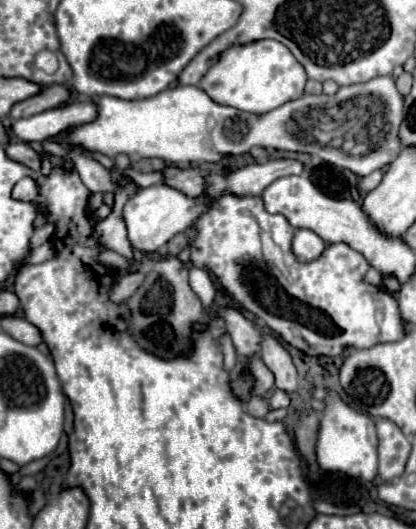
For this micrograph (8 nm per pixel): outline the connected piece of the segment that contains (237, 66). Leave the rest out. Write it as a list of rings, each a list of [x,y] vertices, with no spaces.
[[[263,38],[249,44],[235,44],[223,50],[217,62],[199,80],[199,88],[217,104],[233,106],[251,114],[265,114],[285,102],[303,96],[307,74],[289,48],[277,40]]]

